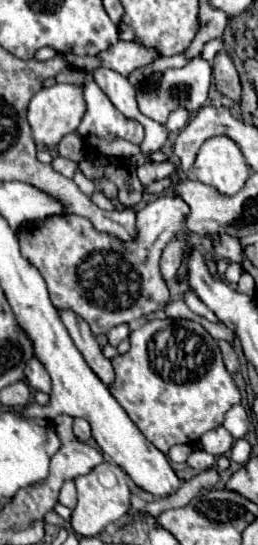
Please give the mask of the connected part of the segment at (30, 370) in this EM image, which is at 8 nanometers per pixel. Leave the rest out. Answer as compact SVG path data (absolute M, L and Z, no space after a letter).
M37 358L29 360L29 364L25 368L25 376L27 376L27 384L31 388L41 390L41 392L47 392L47 394L51 392L51 378L49 378L47 370L43 368L43 364Z

